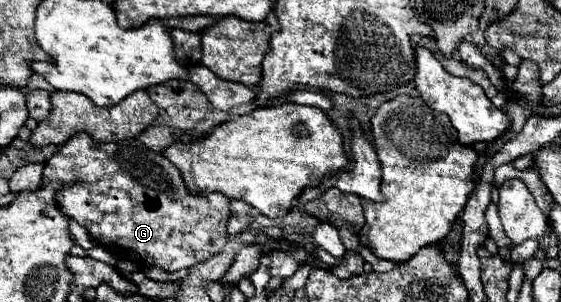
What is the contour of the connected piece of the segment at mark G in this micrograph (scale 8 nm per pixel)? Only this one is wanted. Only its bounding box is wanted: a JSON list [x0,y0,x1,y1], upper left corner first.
[44,134,230,272]

